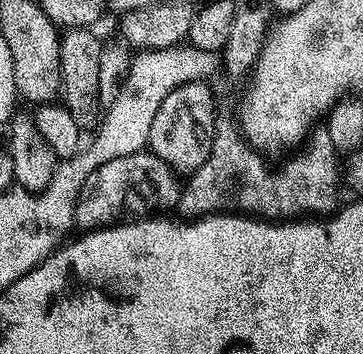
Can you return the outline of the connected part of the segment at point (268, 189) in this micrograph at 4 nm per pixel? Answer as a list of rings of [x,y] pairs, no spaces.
[[[217,116],[214,147],[206,163],[202,163],[202,167],[198,167],[190,174],[180,190],[178,209],[185,213],[181,213],[185,218],[206,217],[209,213],[239,213],[261,219],[300,219],[305,215],[328,215],[337,208],[341,200],[339,197],[340,185],[342,189],[342,157],[333,145],[327,128],[313,128],[306,141],[308,149],[301,148],[296,151],[301,153],[294,154],[285,165],[275,169],[274,166],[268,165],[267,159],[263,157],[265,154],[259,148],[256,150],[248,146],[249,138],[242,132],[238,121],[237,125],[232,117]]]

